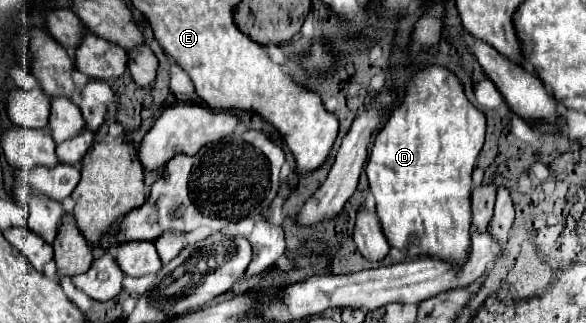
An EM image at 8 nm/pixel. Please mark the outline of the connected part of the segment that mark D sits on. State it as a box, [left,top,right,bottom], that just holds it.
[353,66,485,270]

